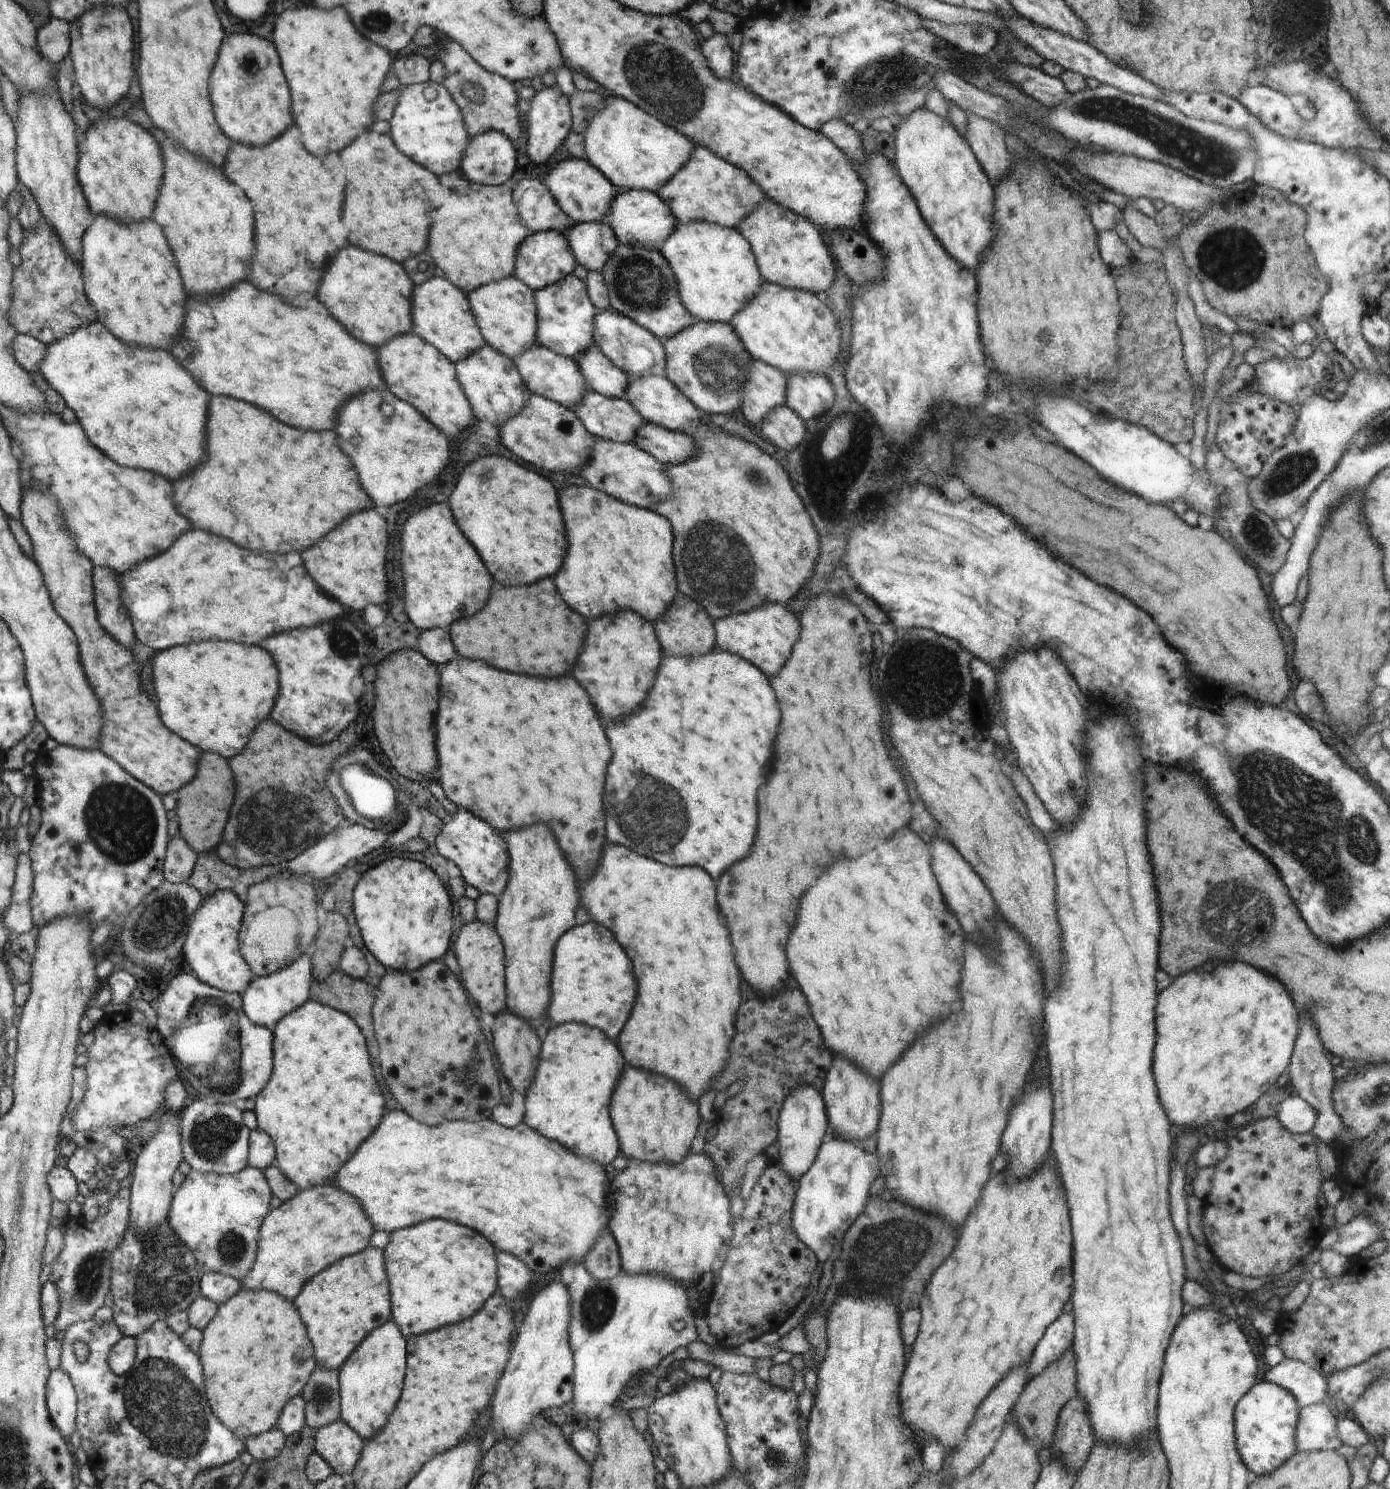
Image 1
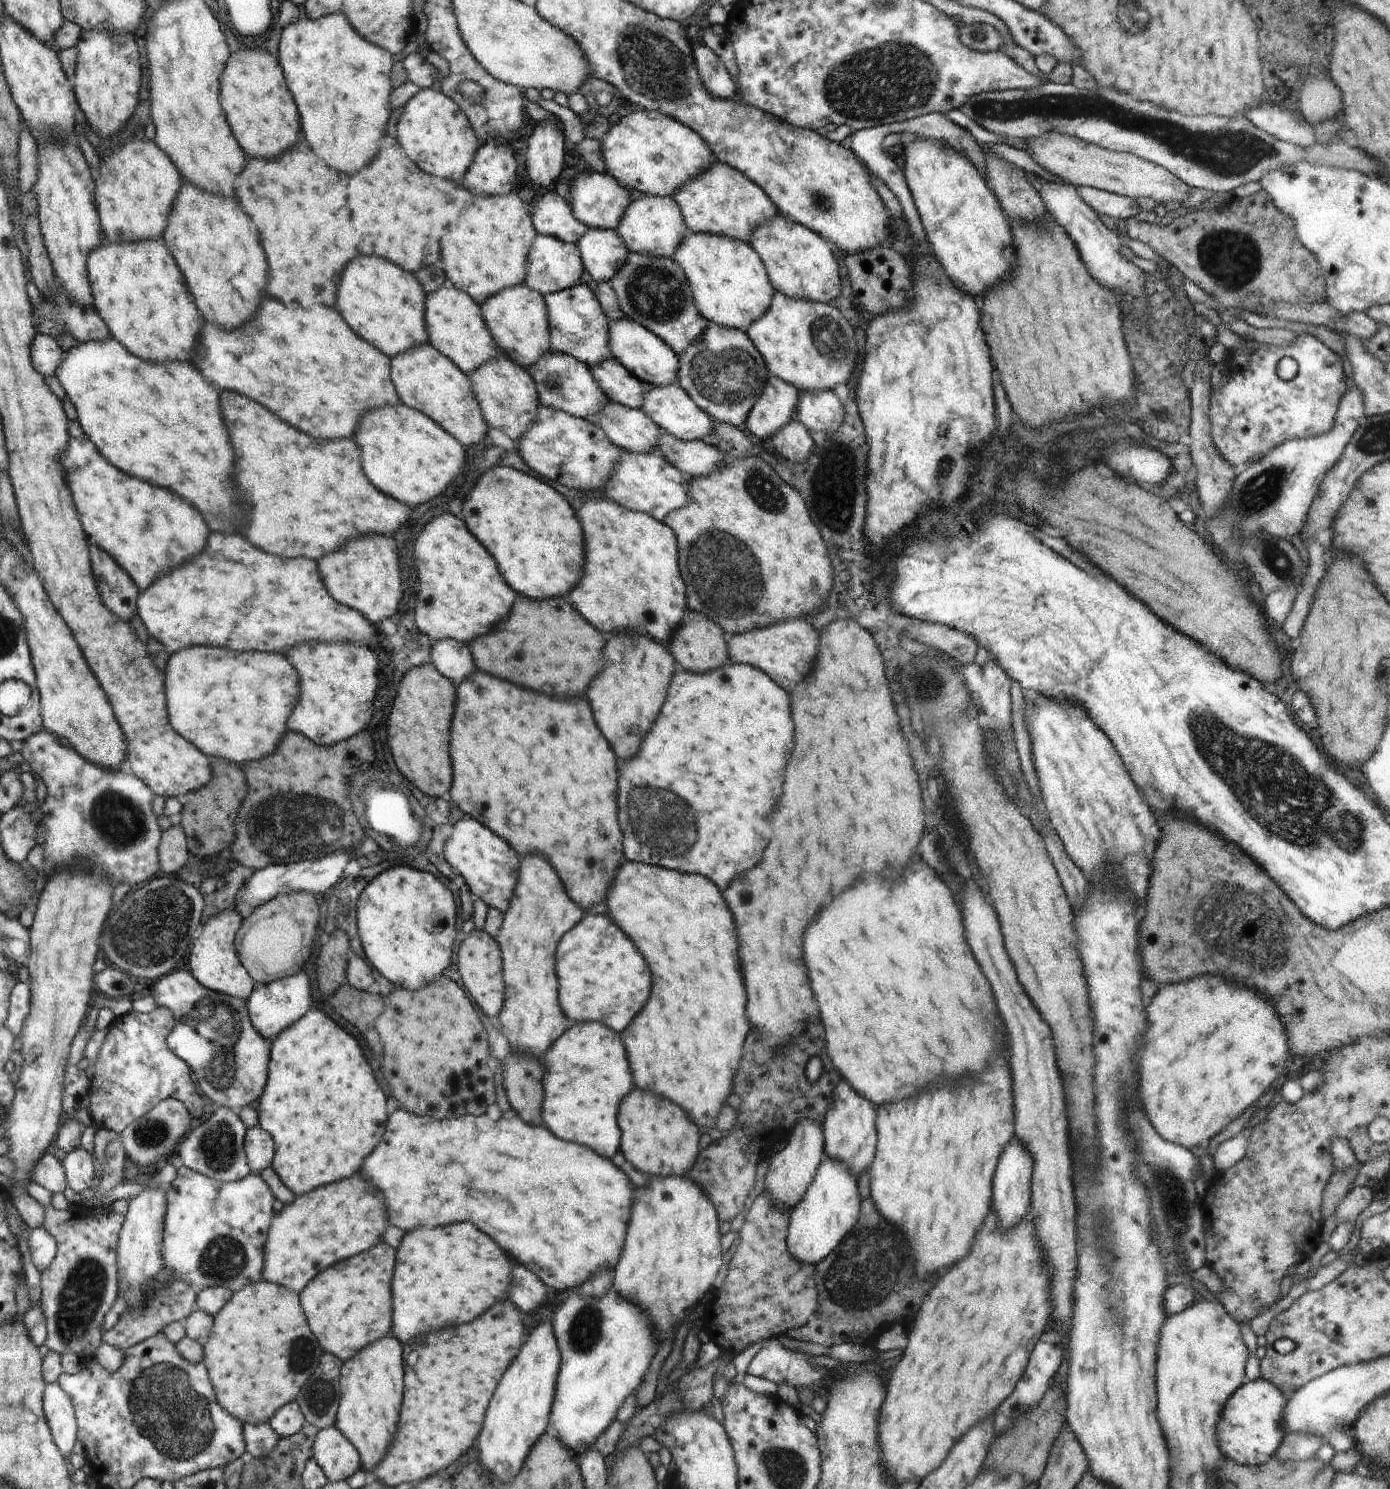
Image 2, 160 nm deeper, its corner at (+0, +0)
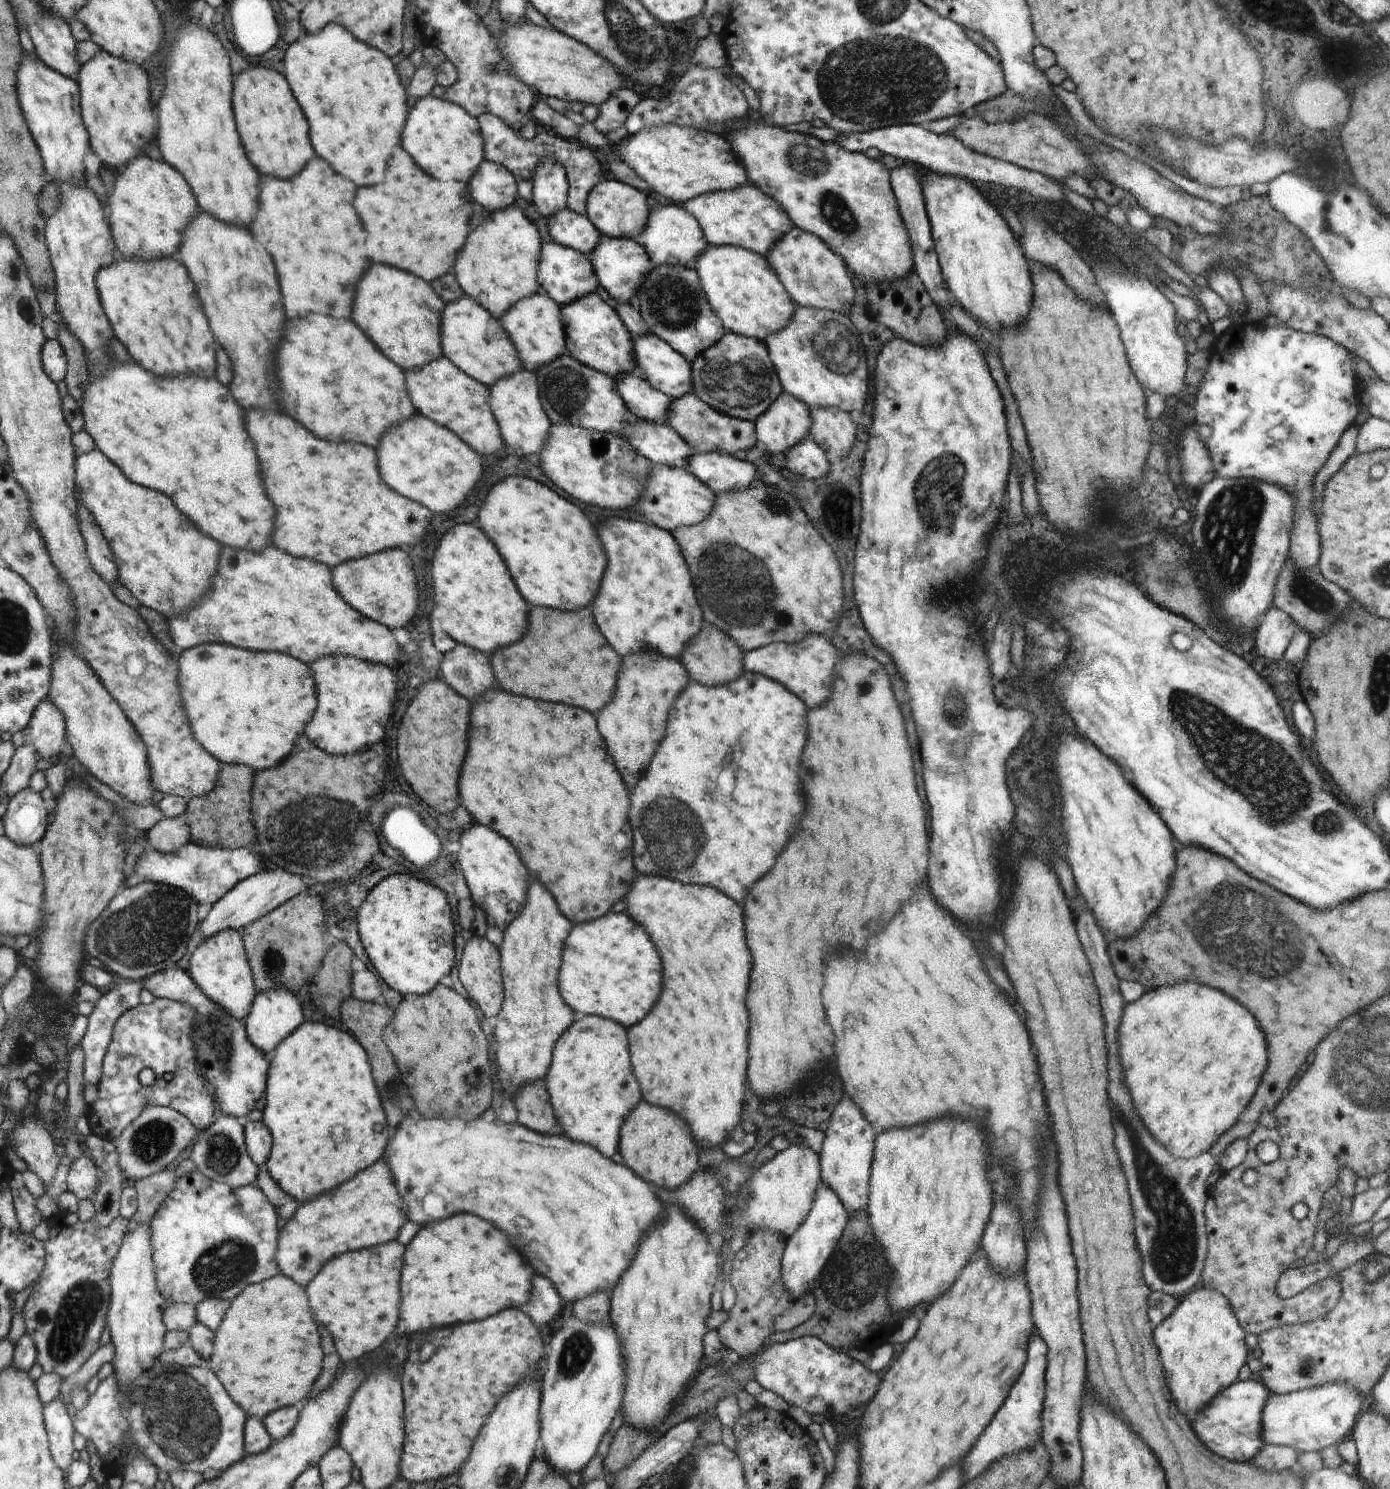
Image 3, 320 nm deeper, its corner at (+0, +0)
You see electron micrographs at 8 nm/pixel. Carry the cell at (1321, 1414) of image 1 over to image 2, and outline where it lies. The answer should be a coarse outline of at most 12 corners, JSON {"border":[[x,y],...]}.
{"border":[[1285,1433],[1273,1457],[1312,1460],[1326,1444],[1320,1437]]}

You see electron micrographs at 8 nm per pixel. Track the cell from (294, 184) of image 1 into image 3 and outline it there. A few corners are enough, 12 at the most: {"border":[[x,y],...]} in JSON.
{"border":[[316,156],[264,176],[252,236],[288,318],[350,318],[368,270],[356,184]]}

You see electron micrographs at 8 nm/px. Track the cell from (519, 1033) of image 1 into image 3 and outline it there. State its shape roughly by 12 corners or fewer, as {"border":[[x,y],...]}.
{"border":[[542,1081],[512,1098],[517,1123],[542,1134],[562,1135]]}

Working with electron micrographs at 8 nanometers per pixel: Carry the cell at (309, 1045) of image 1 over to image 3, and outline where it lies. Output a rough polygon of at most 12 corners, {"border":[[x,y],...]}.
{"border":[[304,1021],[274,1054],[264,1168],[302,1204],[388,1144],[366,1051]]}

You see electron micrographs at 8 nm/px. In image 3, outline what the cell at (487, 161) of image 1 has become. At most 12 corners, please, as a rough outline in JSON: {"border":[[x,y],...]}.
{"border":[[484,160],[468,182],[486,210],[516,200],[516,176]]}

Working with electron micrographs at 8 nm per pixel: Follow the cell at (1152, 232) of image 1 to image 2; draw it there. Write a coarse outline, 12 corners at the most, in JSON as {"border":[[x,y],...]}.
{"border":[[1261,191],[1126,220],[1226,308],[1322,302],[1320,263]]}

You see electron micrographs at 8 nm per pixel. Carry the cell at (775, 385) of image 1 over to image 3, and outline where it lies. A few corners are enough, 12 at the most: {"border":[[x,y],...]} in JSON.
{"border":[[783,390],[754,424],[760,445],[786,454],[810,437],[811,412]]}

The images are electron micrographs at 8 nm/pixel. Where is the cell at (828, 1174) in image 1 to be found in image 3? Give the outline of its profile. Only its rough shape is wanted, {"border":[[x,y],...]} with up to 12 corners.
{"border":[[821,1180],[806,1220],[787,1238],[781,1279],[814,1288],[849,1214]]}

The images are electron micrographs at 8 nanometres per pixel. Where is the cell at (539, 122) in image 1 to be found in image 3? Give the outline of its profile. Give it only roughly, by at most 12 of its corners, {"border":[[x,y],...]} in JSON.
{"border":[[542,160],[532,202],[549,218],[566,208],[569,182],[560,163]]}

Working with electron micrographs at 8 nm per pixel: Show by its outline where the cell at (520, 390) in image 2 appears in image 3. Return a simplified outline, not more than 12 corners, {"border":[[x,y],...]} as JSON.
{"border":[[537,374],[490,387],[506,448],[539,455],[553,424]]}

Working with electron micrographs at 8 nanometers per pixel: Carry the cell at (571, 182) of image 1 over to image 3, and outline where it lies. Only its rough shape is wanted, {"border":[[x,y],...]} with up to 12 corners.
{"border":[[612,179],[589,193],[588,220],[602,236],[640,242],[644,191]]}

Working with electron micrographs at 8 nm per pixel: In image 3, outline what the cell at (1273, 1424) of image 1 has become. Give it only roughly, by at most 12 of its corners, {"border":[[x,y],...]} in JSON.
{"border":[[1234,1381],[1191,1420],[1211,1453],[1248,1463],[1264,1446],[1268,1388]]}

